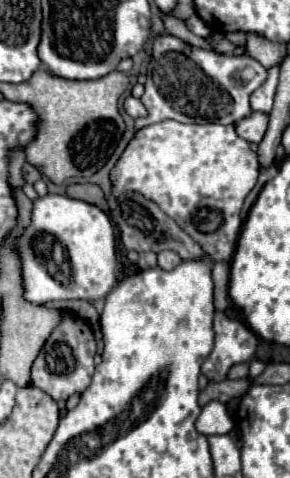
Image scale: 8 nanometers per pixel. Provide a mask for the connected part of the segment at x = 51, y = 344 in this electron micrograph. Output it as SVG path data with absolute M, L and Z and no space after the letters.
M70 312L60 314L60 324L52 330L50 338L42 346L38 358L32 364L32 384L50 394L54 400L68 400L72 394L82 394L94 374L96 342L90 324Z

